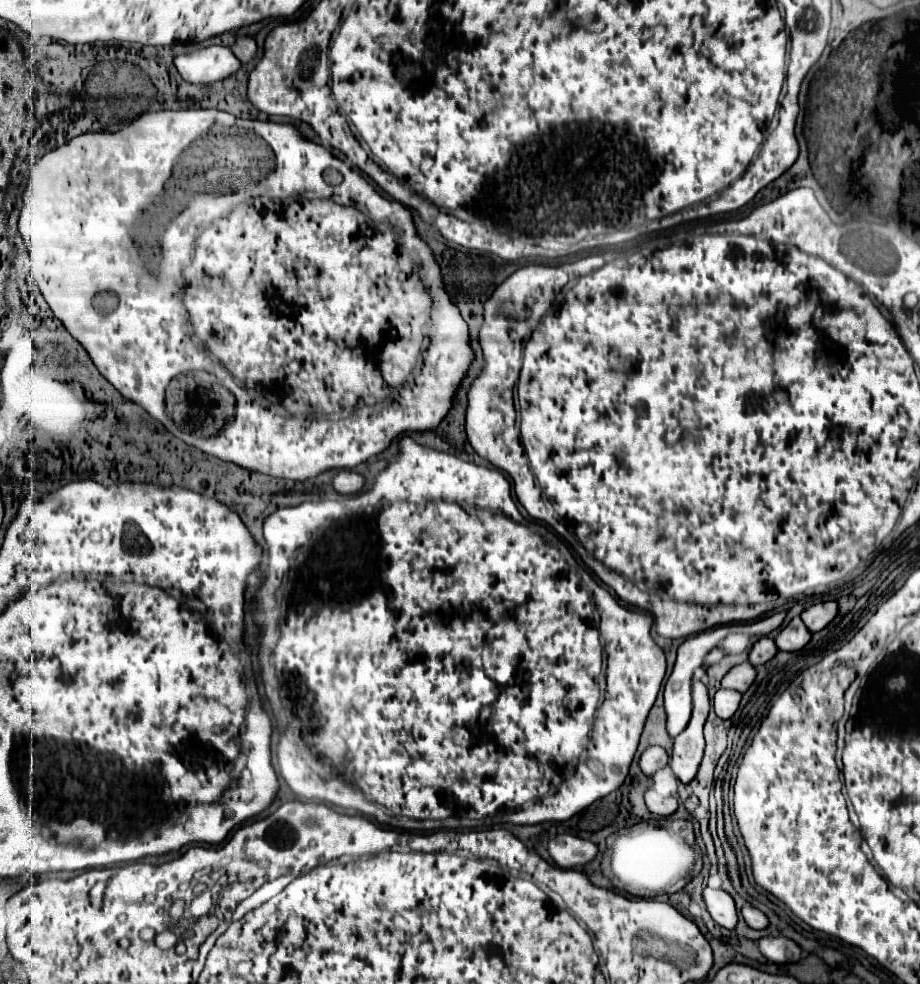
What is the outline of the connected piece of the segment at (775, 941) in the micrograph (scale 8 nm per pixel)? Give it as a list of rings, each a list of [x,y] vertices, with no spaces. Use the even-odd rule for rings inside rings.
[[[768,936],[768,938],[758,940],[758,944],[760,944],[760,952],[768,960],[772,960],[776,964],[796,962],[802,956],[802,948],[794,940],[790,940],[786,936],[776,936],[776,938],[774,936]]]

